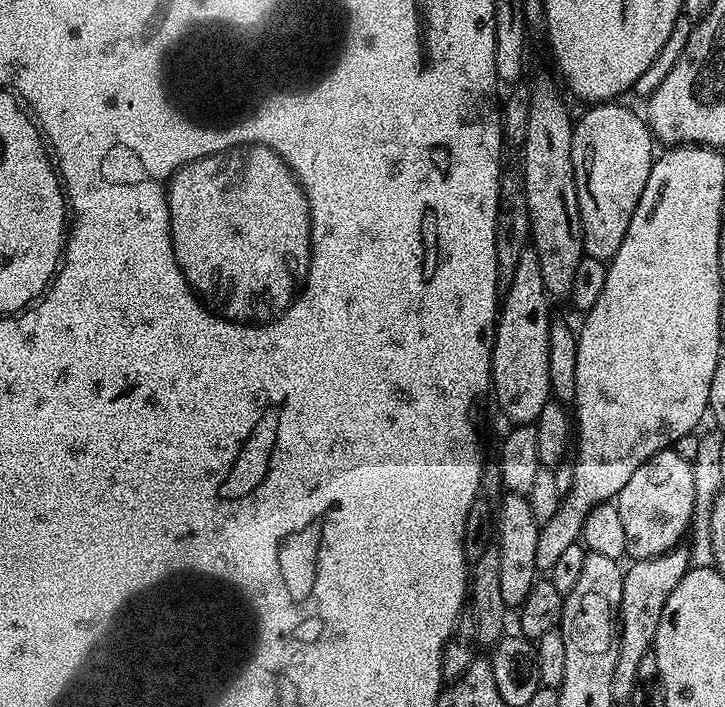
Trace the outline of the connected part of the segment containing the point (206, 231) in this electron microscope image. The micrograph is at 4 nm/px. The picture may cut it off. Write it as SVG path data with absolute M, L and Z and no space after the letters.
M242 144L179 168L166 185L174 258L192 291L217 316L238 324L267 324L296 299L312 261L310 206L296 174L274 150Z

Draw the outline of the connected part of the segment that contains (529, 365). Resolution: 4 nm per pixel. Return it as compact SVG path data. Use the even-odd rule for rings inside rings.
M526 251L522 254L522 258L518 261L518 270L514 270L514 282L510 282L510 290L503 293L502 303L498 308L498 319L496 322L496 341L492 343L492 386L491 391L496 392L496 400L500 403L500 408L506 415L512 419L513 425L531 424L535 425L538 414L542 414L542 406L546 406L550 402L552 396L552 387L550 386L550 358L548 357L548 325L550 323L550 315L548 316L548 303L550 297L548 291L544 288L542 282L542 266L538 262L538 254L534 251Z

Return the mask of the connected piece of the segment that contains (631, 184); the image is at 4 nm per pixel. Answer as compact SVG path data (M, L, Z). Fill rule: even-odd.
M605 102L603 104L593 104L587 109L589 112L584 117L575 121L572 129L572 157L574 158L574 178L578 186L578 210L580 211L580 221L582 222L582 234L584 235L584 255L590 258L598 258L605 262L611 262L614 254L618 254L618 246L622 246L622 238L626 238L626 230L630 230L630 218L634 218L634 210L638 206L638 198L642 198L642 190L646 190L646 178L650 178L650 170L654 159L652 144L654 137L651 128L648 127L645 117L636 112L631 112L628 108L623 108L620 102Z

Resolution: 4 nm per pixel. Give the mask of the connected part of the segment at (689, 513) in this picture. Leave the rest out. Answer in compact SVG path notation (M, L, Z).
M665 450L654 454L630 477L630 482L622 486L622 490L616 497L614 503L618 514L622 514L622 526L626 529L626 553L632 560L645 560L660 556L671 548L677 547L688 528L688 523L693 523L696 511L696 491L694 490L694 474L692 465L687 459L679 456L673 450Z

